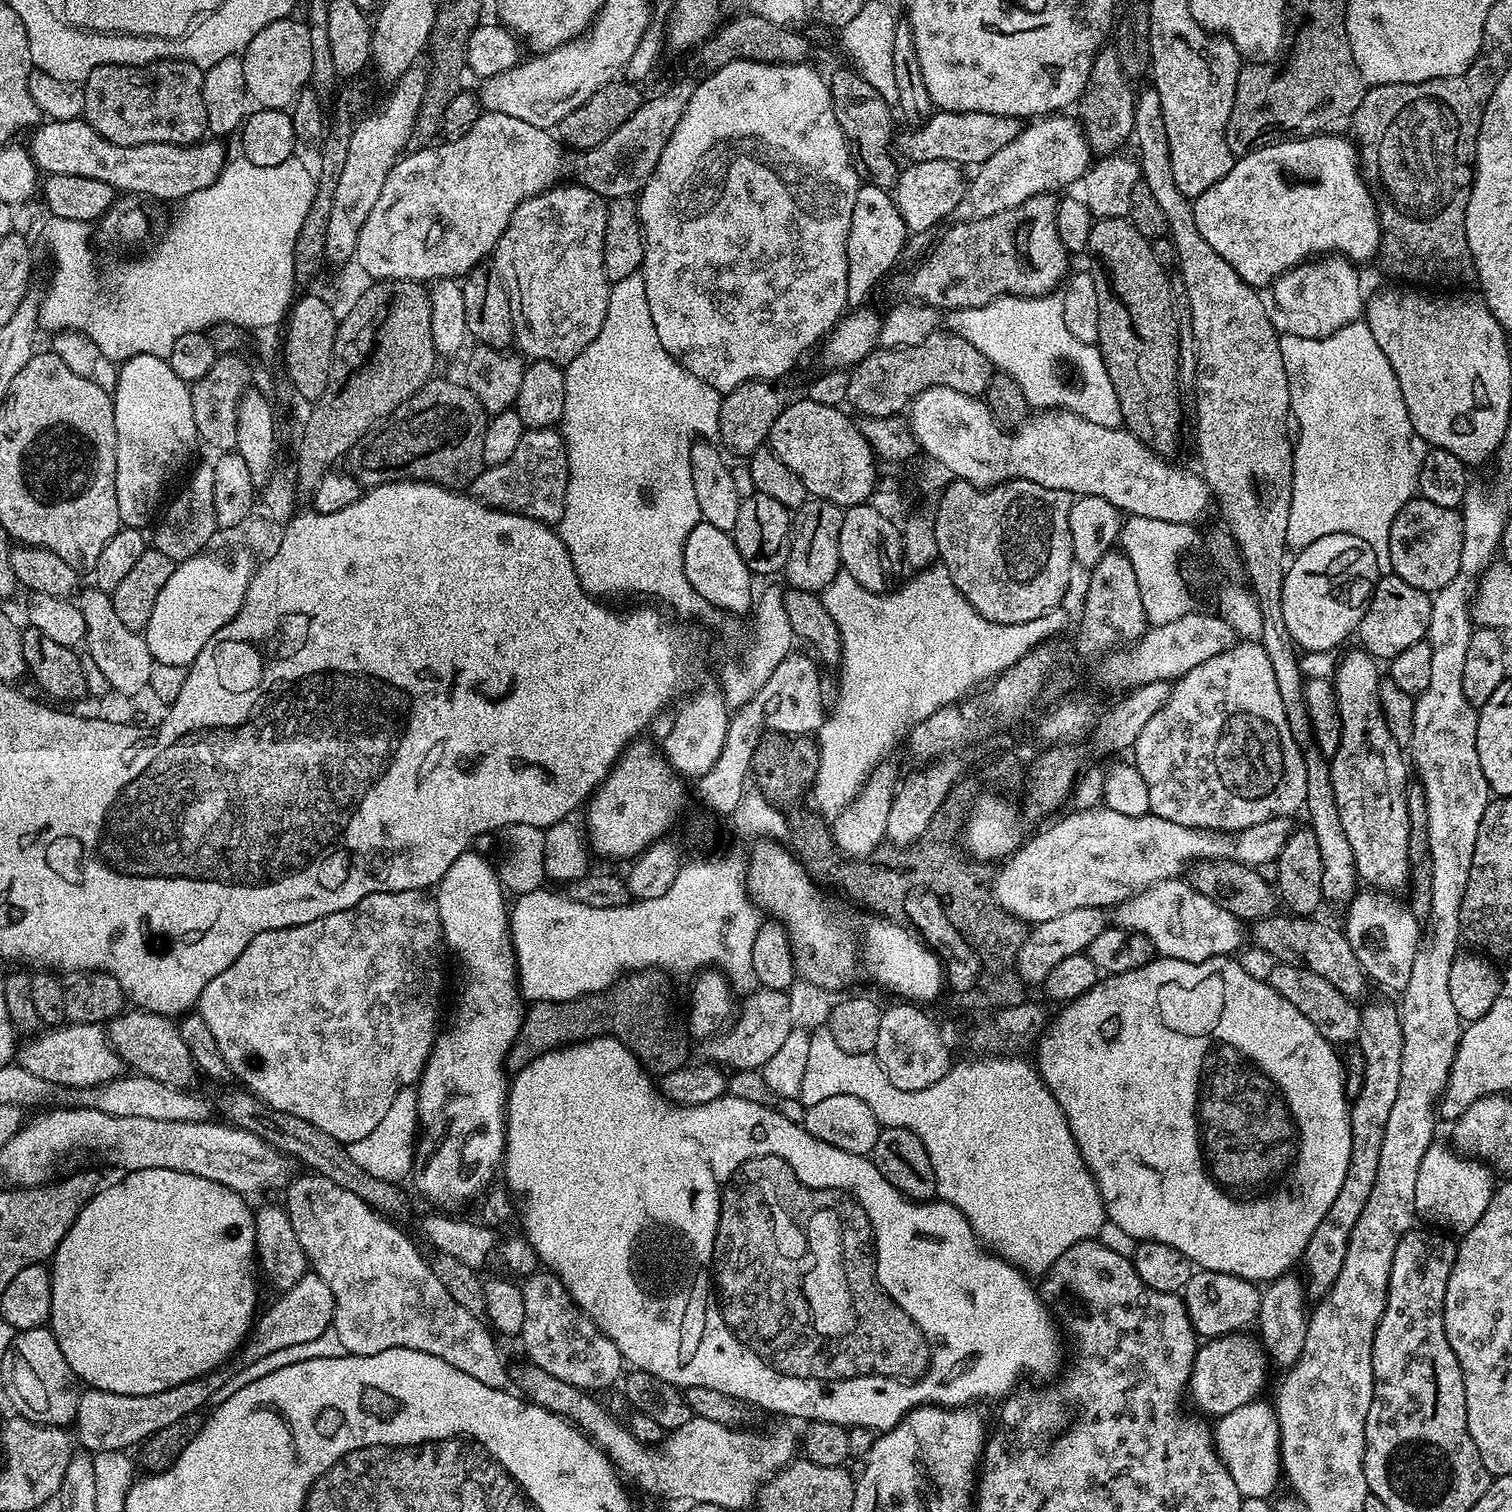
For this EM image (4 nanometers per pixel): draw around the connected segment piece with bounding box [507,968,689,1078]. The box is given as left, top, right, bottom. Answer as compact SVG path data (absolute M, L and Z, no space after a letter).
M642 968L629 971L611 988L600 992L573 1000L529 1003L518 1038L508 1051L507 1067L519 1070L553 1048L579 1044L581 1040L592 1040L595 1036L612 1036L636 1053L649 1073L667 1078L674 1070L685 1067L689 1060L687 1046L680 1044L680 1028L672 1021L672 984L664 976L667 975L659 968Z

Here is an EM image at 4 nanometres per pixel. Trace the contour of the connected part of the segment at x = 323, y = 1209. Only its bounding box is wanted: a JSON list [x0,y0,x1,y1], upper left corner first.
[286,1175,510,1389]

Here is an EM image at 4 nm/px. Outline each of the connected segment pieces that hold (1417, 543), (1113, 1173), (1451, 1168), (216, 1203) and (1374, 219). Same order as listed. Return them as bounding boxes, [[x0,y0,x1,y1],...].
[[1390,498,1464,594],[1034,956,1352,1282],[1414,1142,1494,1234],[50,1170,258,1394],[1192,134,1380,289]]

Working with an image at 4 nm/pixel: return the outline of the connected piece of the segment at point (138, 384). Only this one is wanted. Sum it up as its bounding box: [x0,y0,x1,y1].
[112,355,198,529]

